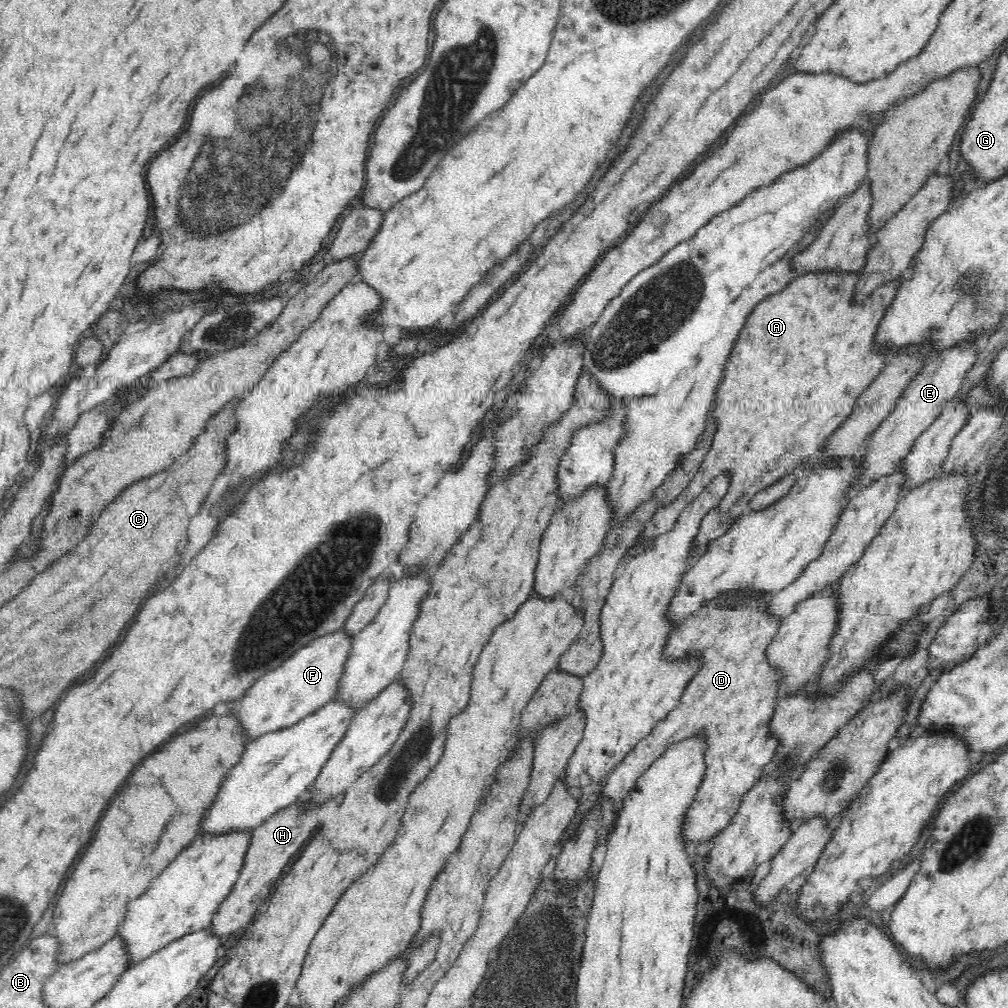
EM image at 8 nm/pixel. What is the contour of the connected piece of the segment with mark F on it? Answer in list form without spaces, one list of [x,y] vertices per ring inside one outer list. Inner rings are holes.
[[[344,627],[309,640],[279,665],[264,672],[264,676],[255,681],[242,699],[233,702],[231,711],[244,725],[250,740],[267,732],[288,728],[333,700],[339,694],[338,688],[350,660],[352,640],[353,636]]]

